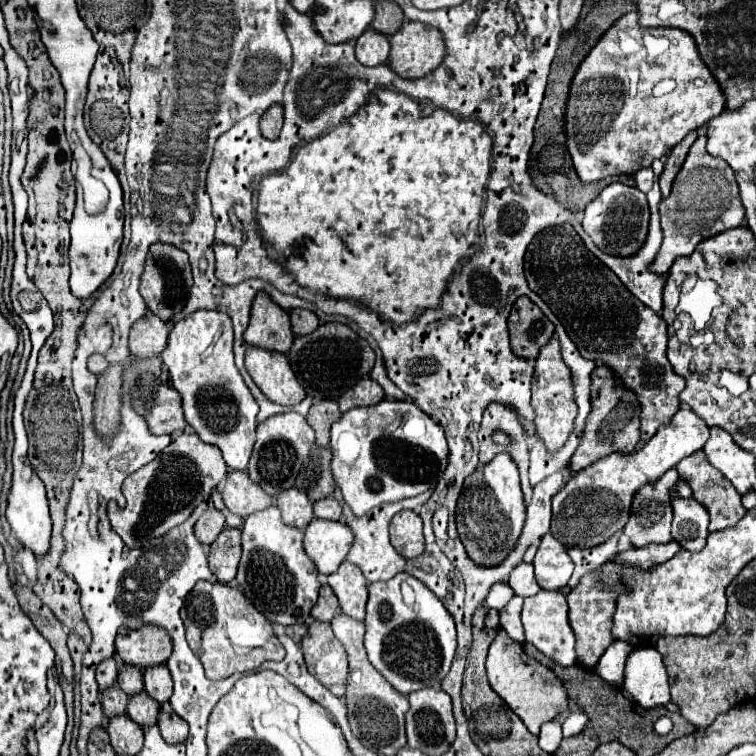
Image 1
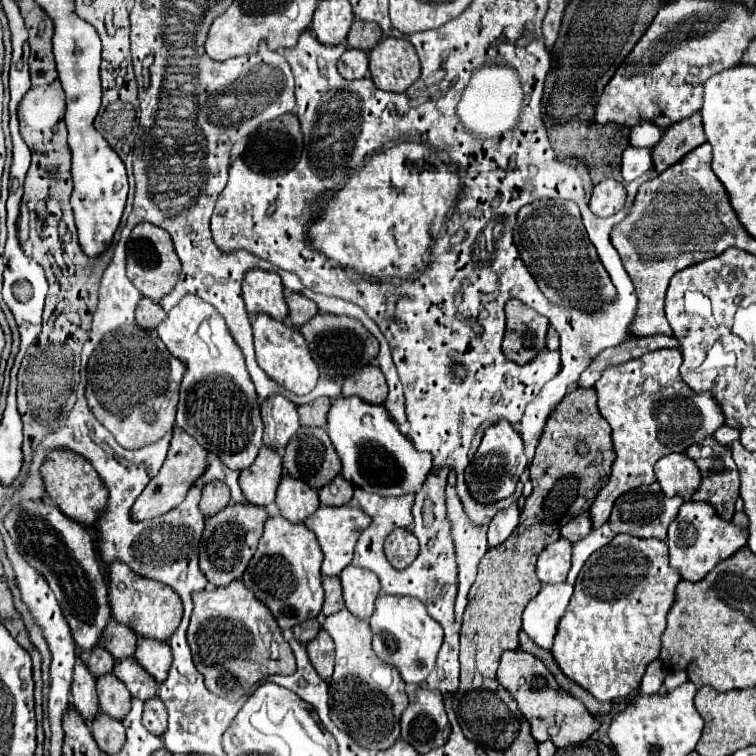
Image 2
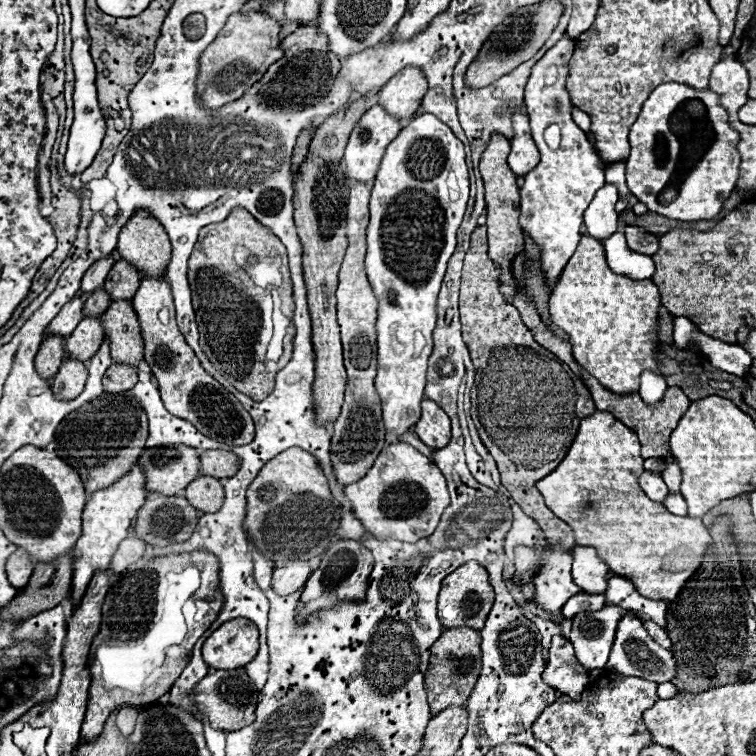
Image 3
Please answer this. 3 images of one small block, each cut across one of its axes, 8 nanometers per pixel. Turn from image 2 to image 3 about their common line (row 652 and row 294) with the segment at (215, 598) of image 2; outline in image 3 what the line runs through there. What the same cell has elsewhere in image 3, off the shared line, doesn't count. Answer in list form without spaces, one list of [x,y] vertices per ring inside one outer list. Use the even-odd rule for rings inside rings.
[[[236,208],[224,222],[208,224],[200,230],[188,262],[188,282],[204,354],[234,388],[256,402],[264,400],[274,390],[276,372],[286,364],[286,360],[268,362],[264,358],[274,334],[272,318],[292,318],[294,310],[282,242],[252,214]]]

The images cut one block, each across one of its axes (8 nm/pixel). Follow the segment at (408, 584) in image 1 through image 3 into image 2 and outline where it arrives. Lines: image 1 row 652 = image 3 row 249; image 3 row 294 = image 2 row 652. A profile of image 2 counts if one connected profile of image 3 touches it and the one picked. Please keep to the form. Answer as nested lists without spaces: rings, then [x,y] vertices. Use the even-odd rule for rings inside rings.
[[[386,596],[376,598],[376,610],[370,618],[370,628],[374,634],[372,648],[378,658],[386,664],[398,668],[406,684],[422,684],[436,664],[436,654],[442,646],[442,626],[426,612],[424,604],[410,596]]]

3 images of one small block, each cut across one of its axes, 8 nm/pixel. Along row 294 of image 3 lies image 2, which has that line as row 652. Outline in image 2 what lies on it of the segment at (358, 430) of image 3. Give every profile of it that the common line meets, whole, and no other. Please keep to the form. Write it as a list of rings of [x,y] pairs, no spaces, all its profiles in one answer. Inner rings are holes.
[[[346,608],[326,618],[322,626],[336,644],[336,668],[330,680],[330,718],[352,740],[364,748],[386,750],[400,736],[400,716],[408,706],[404,680],[394,674],[394,684],[380,690],[372,680],[372,670],[382,662],[372,650],[372,632],[366,620],[358,620]]]

